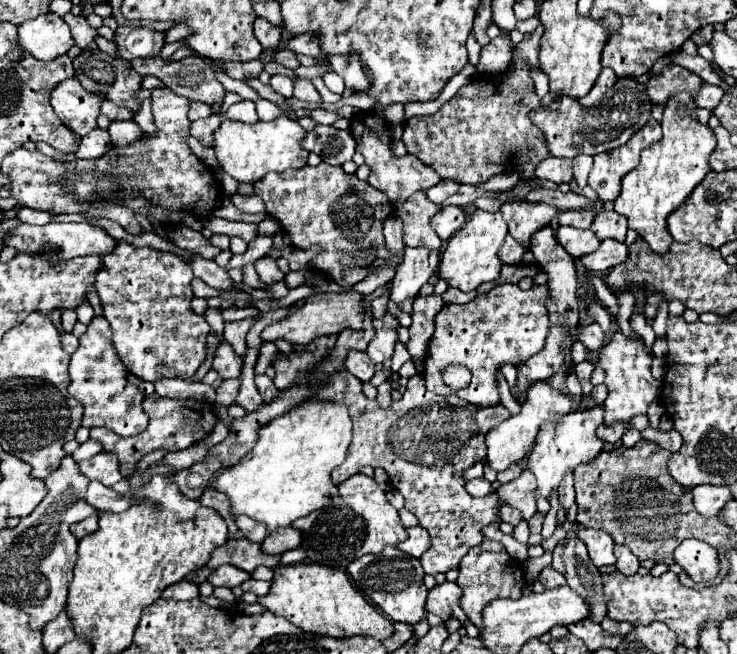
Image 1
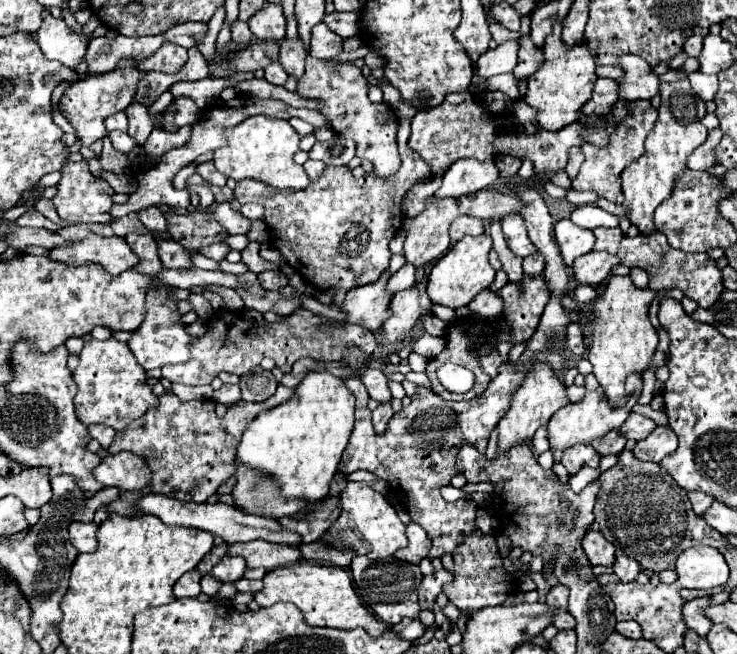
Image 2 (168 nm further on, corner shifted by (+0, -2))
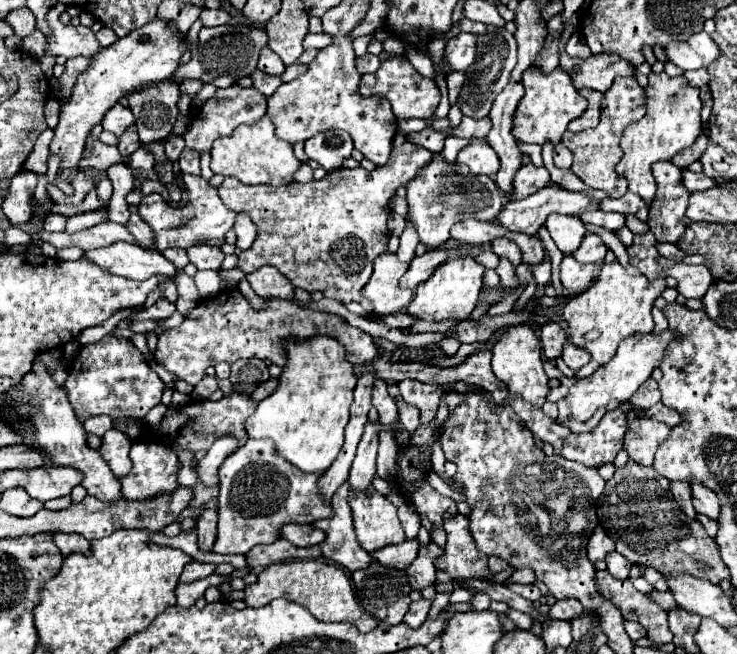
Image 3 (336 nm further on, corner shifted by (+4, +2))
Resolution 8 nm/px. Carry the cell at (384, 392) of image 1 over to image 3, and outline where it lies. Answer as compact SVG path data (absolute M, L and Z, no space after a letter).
M368 421L364 427L364 435L358 445L356 459L350 469L350 487L352 489L366 489L376 475L376 453L378 453L378 421Z

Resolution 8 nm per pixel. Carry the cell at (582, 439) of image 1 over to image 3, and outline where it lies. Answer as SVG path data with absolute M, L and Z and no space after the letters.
M664 331L662 335L630 335L628 339L624 339L614 355L614 359L606 365L602 365L598 371L594 371L590 377L586 379L567 378L552 363L543 362L543 368L550 379L556 378L561 384L568 385L570 393L566 397L566 403L570 407L570 419L576 421L588 421L600 407L606 407L610 401L628 401L638 387L650 377L650 373L660 365L664 351L668 347L668 343L674 339L676 335L672 331Z

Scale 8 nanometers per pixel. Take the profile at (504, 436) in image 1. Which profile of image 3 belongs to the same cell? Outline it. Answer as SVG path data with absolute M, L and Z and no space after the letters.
M514 325L510 327L502 339L494 345L492 349L492 371L494 375L506 385L510 397L522 397L526 403L532 407L542 407L546 403L546 395L550 391L548 385L548 375L542 369L542 351L540 351L540 341L534 335L534 331L528 325Z

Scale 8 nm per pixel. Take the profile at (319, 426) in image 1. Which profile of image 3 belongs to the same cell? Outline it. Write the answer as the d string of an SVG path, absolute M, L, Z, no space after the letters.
M318 335L304 343L286 339L288 363L282 369L278 387L272 395L258 403L256 411L246 419L246 433L250 439L272 439L278 455L310 473L324 473L344 443L344 427L348 423L348 409L356 375L352 363L344 359L344 347L326 335Z

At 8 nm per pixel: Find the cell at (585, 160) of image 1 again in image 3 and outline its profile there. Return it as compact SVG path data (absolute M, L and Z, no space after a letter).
M558 143L554 147L554 165L560 167L560 169L570 169L572 167L572 155L570 155L570 149L562 143Z

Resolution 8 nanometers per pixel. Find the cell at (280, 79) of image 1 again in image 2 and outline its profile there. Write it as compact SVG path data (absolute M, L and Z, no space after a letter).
M270 63L264 71L266 71L266 77L264 79L268 83L274 83L274 85L284 85L286 79L288 79L288 73L282 69L280 63Z

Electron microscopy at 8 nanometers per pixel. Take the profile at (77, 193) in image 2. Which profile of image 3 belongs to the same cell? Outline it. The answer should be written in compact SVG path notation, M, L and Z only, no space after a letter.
M52 213L52 215L48 215L48 219L44 223L44 229L46 231L64 231L66 221L68 221L68 217L58 215L58 213Z

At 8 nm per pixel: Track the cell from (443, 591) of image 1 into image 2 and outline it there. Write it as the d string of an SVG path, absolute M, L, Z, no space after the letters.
M436 569L434 573L430 575L424 575L422 577L422 583L418 587L418 603L422 609L432 609L434 603L436 603L436 597L438 593L442 591L442 585L444 583L450 583L452 581L452 573L448 569Z

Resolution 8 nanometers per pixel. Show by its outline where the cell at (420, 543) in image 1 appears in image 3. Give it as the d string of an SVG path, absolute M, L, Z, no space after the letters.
M406 539L400 545L388 545L380 551L374 551L372 557L378 559L386 567L406 569L418 555L418 539Z

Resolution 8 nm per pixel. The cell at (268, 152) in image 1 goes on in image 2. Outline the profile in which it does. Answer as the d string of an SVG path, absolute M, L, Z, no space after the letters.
M262 115L254 119L246 119L246 123L240 123L234 127L234 131L228 131L228 145L214 151L214 165L216 169L232 177L236 181L242 179L254 179L262 181L276 189L304 189L310 179L302 165L294 163L294 153L298 149L300 135L292 129L288 121L280 119L262 119Z

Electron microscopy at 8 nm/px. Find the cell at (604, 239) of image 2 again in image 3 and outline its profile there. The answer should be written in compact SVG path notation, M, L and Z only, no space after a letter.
M588 233L582 239L582 245L574 251L574 259L578 259L580 263L602 263L606 253L608 253L608 247L604 245L602 237L596 233Z

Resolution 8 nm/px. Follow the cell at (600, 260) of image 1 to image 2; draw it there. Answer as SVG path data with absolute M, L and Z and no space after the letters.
M590 251L582 257L578 257L572 265L572 279L580 285L600 285L608 275L610 269L618 265L618 257L602 251Z

